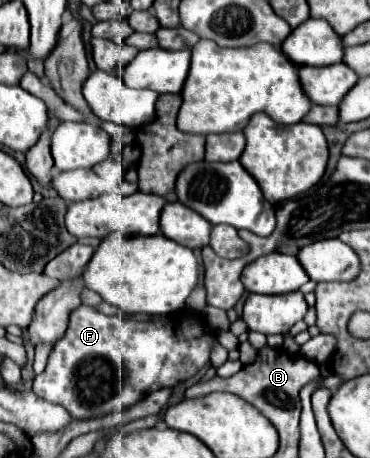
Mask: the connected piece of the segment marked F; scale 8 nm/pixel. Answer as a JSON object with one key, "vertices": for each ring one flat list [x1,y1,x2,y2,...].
{"vertices":[[80,306,70,314,70,324,60,342,54,344,46,370,34,378,34,392,52,404,64,406,76,420,102,418,112,412,122,412,138,400,160,390,192,378,210,358,214,332,204,324,188,324,184,316,168,316,160,322,134,322,116,316,100,314,92,306]]}

